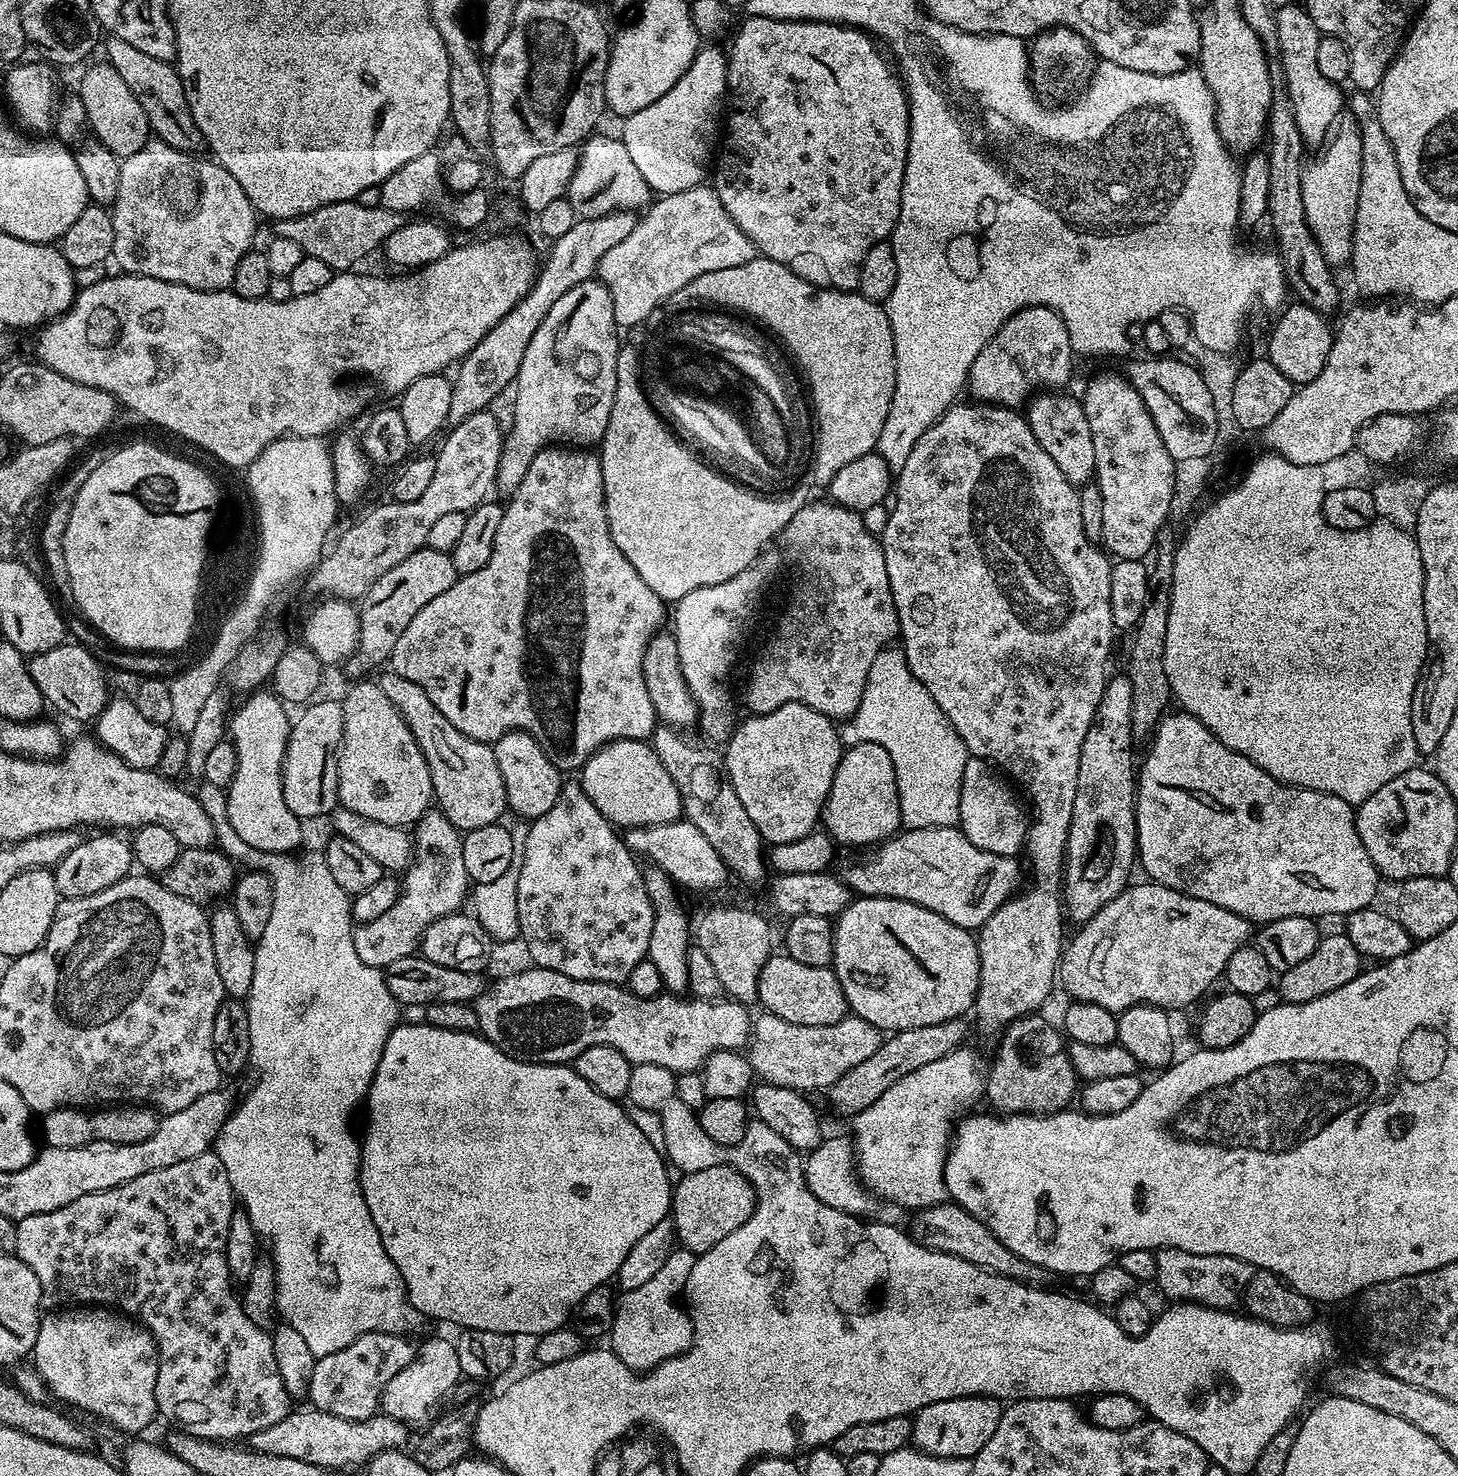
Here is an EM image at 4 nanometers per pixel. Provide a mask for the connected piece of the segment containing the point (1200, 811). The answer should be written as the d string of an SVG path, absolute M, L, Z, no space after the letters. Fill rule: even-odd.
M1183 710L1169 711L1160 720L1160 725L1152 733L1147 745L1148 753L1144 761L1139 761L1136 777L1136 846L1138 864L1148 875L1149 881L1164 884L1170 890L1178 890L1190 898L1202 898L1202 902L1214 902L1214 906L1222 906L1250 922L1257 920L1263 926L1270 920L1287 916L1340 916L1346 918L1354 910L1362 910L1373 903L1376 887L1382 884L1382 877L1377 872L1374 862L1370 862L1370 854L1366 854L1366 846L1362 846L1362 838L1358 838L1356 814L1353 805L1342 802L1342 798L1334 798L1334 794L1326 794L1309 788L1294 788L1290 784L1282 784L1275 780L1266 770L1262 770L1250 758L1230 750L1198 718Z

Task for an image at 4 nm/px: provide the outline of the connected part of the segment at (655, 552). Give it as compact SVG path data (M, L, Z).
M624 346L620 349L618 354L618 386L614 390L614 406L610 410L610 422L606 426L606 434L600 439L598 445L598 455L602 466L602 482L604 483L606 518L610 526L610 534L614 538L614 546L618 546L618 550L622 550L622 554L626 554L630 566L634 566L634 570L638 570L638 574L642 574L642 582L646 582L646 586L650 586L650 590L654 590L654 594L661 596L665 602L675 602L686 594L690 594L690 590L698 590L702 586L714 586L718 582L726 582L730 578L742 574L742 570L753 567L759 561L756 559L759 558L760 551L771 540L775 541L779 537L790 522L790 518L794 518L794 514L798 514L798 510L802 510L804 505L809 503L810 496L808 496L806 489L796 486L785 491L783 493L785 496L781 500L775 500L774 497L768 496L769 494L761 494L759 491L752 491L741 486L735 480L721 474L715 467L707 468L702 461L695 460L672 437L672 434L674 435L673 429L652 408L648 395L644 392L642 377L640 378L640 372L642 372L641 357L641 353L635 348Z

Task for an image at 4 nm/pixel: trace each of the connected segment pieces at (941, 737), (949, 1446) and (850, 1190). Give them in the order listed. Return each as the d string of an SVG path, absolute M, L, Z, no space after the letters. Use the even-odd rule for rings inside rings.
M889 646L878 654L874 666L870 666L858 710L843 721L839 733L845 745L878 742L890 754L900 799L900 822L905 829L959 825L962 776L970 753L950 718L938 710L938 702L914 678L903 647Z
M963 1396L942 1402L930 1402L912 1416L911 1443L920 1451L938 1458L971 1458L990 1442L1005 1405L995 1396Z
M840 1134L821 1139L820 1145L814 1151L807 1153L804 1161L804 1180L808 1189L826 1206L842 1210L843 1213L852 1216L873 1218L879 1224L901 1223L903 1207L891 1201L882 1201L861 1182L855 1163L855 1141L851 1135Z

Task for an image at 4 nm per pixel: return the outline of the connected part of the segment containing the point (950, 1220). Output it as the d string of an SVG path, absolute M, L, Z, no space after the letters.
M945 1202L935 1204L929 1208L919 1209L915 1213L916 1221L910 1227L910 1235L913 1240L925 1244L927 1248L933 1248L946 1254L954 1254L990 1274L1005 1276L1011 1280L1017 1280L1023 1284L1044 1286L1049 1283L1050 1273L1046 1268L1039 1268L1034 1262L1026 1262L1010 1246L1006 1246L994 1233L984 1225L983 1220L974 1218L965 1208L959 1204Z

